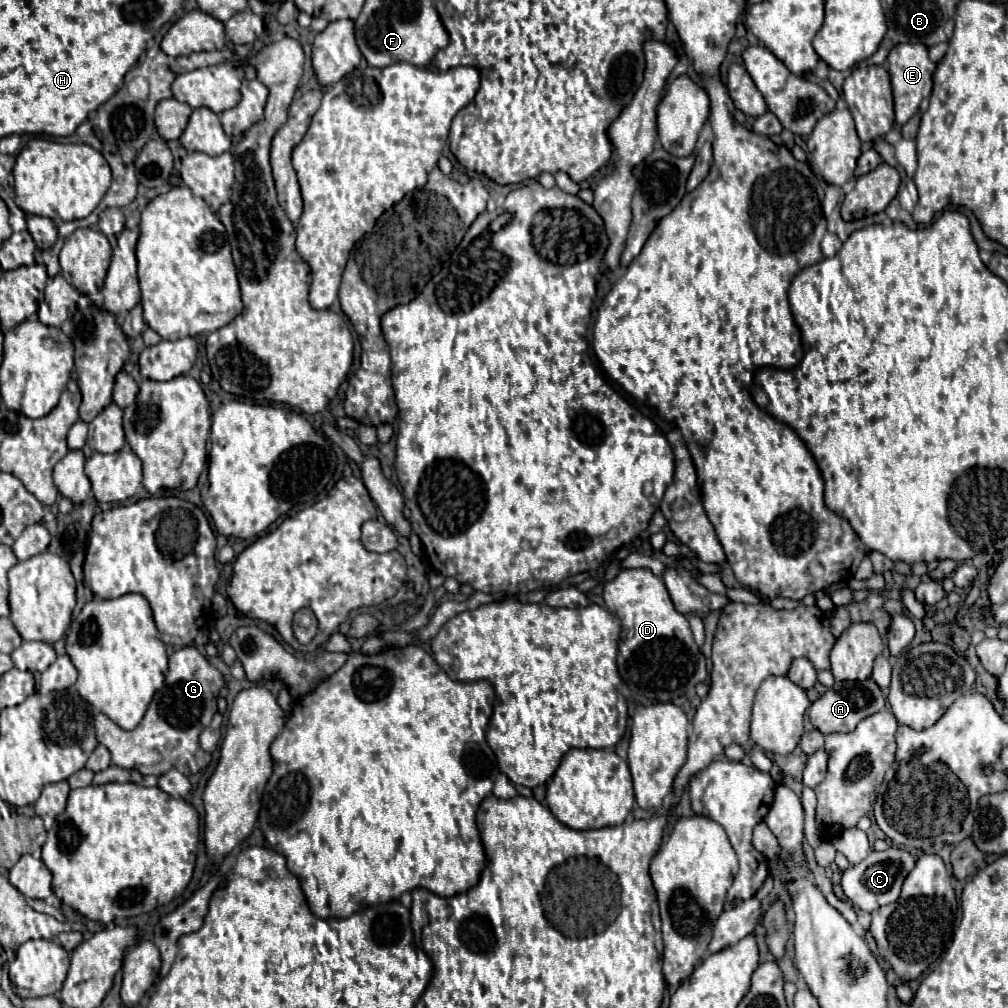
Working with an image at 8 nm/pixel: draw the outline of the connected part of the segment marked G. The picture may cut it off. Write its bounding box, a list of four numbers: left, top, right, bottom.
[95,646,223,776]

